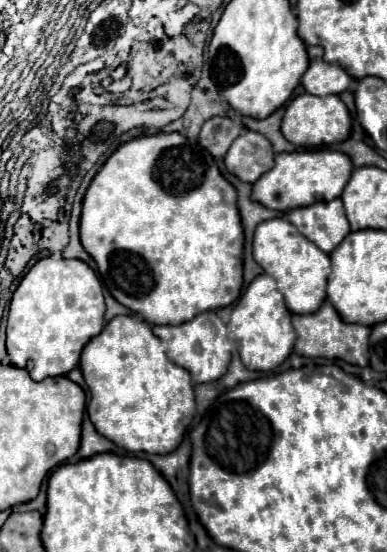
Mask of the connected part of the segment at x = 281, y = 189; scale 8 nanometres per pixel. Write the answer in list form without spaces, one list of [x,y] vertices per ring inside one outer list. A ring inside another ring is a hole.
[[[315,149],[315,151],[293,151],[275,155],[275,165],[271,171],[261,175],[253,183],[251,195],[263,203],[263,207],[271,207],[275,211],[287,213],[295,207],[307,207],[317,201],[331,201],[343,193],[347,179],[351,177],[353,165],[347,155],[331,149]]]

